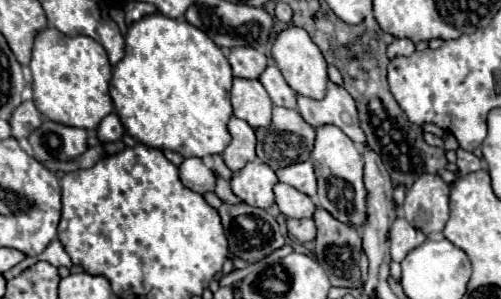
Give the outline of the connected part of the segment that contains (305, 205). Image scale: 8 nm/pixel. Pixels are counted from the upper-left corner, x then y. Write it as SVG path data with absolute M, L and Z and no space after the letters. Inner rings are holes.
M277 183L273 187L275 191L275 203L279 205L279 211L285 217L295 217L295 219L303 219L303 217L311 217L311 213L315 211L315 203L311 197L299 193L297 189L293 189L291 185L285 183Z

